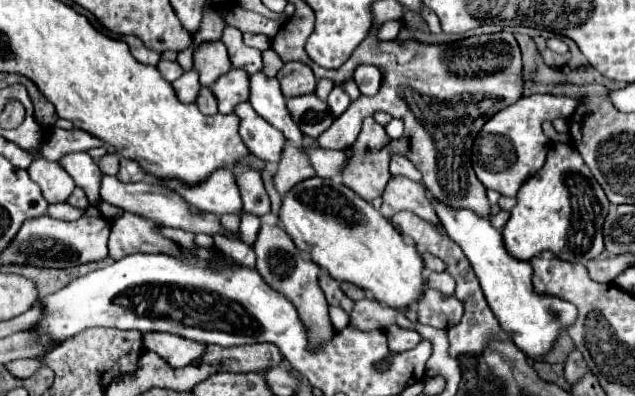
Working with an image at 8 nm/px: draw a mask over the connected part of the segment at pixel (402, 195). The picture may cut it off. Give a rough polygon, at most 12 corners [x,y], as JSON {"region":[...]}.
{"region":[[391,178],[385,188],[387,218],[411,210],[445,236],[425,186]]}

